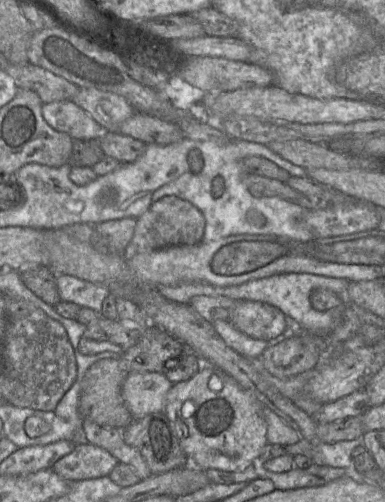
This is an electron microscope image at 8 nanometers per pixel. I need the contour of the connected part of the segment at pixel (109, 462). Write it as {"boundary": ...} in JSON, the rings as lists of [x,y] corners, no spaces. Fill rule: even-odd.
{"boundary":[[[76,444],[75,449],[58,460],[52,470],[67,481],[82,481],[109,476],[119,464],[107,450],[93,444]]]}

